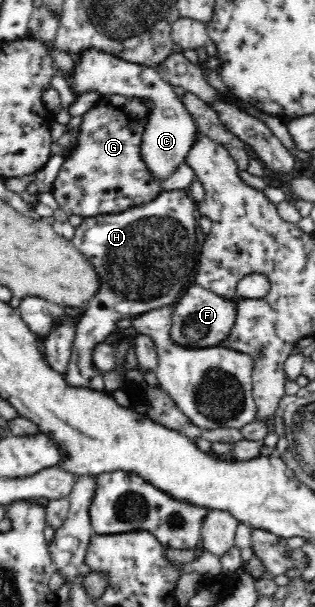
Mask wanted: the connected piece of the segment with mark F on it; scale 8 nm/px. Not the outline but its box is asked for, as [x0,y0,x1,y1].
[171,282,236,350]

